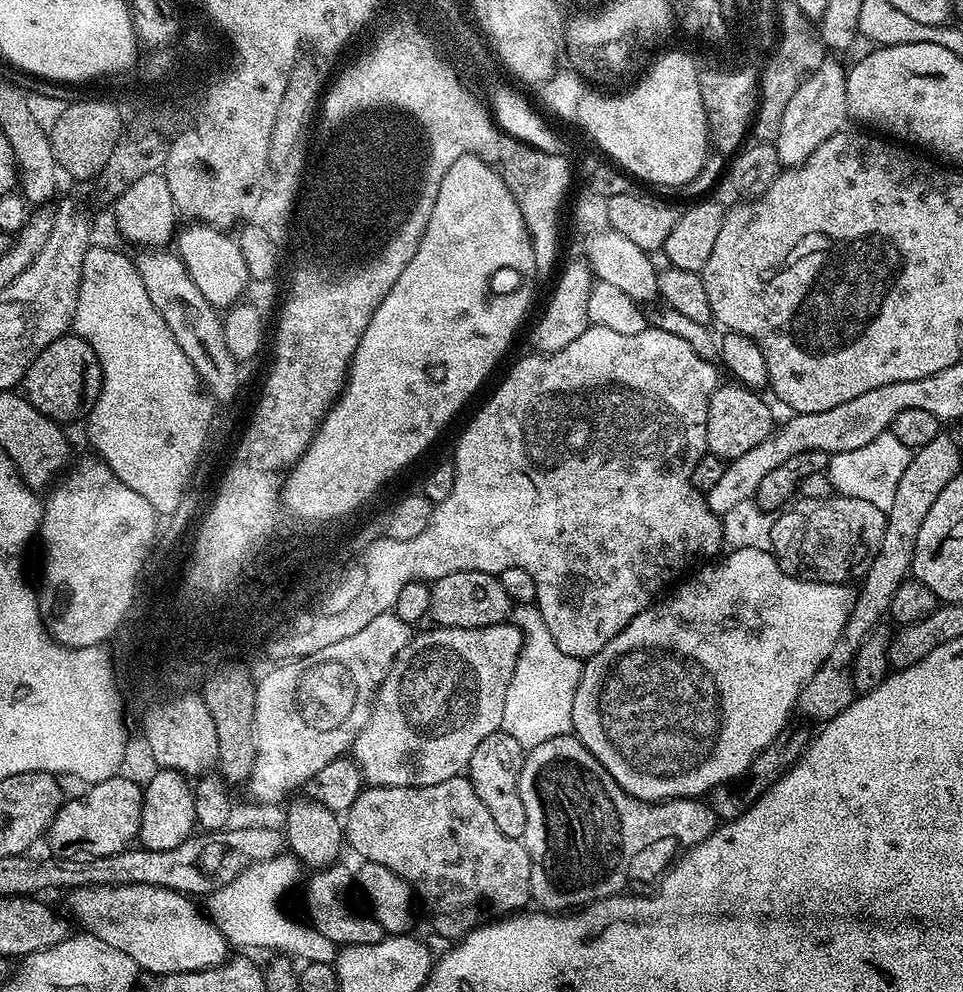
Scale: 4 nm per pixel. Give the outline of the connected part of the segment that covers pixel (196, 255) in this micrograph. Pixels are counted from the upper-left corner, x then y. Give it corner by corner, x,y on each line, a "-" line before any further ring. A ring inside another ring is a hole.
199,222
189,225
189,228
181,227
174,240
179,258
186,266
190,278
194,278
194,286
198,286
202,294
206,294
206,302
210,302
218,310
227,310
243,297
240,295
243,294
244,287
250,284
242,250
227,231

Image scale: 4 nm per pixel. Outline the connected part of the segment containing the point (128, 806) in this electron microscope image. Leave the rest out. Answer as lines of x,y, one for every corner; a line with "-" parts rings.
125,774
93,783
81,800
65,799
46,831
51,855
61,860
89,860
123,852
137,839
144,794

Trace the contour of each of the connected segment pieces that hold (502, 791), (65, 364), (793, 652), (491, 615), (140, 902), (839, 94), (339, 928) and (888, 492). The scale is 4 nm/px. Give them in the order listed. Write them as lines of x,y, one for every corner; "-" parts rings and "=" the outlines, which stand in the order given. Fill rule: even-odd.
501,730
478,742
466,769
468,781
474,786
474,794
482,798
482,806
490,810
490,818
494,818
498,830
515,840
520,840
526,830
526,806
522,806
520,793
520,775
525,755
526,749
=
65,334
48,346
37,357
30,362
26,369
22,381
23,395
37,408
44,416
48,416
57,422
64,420
76,420
91,404
96,400
97,394
102,386
100,377
100,359
94,354
90,342
86,342
81,336
75,334
=
734,548
727,554
693,571
687,579
680,582
685,584
677,583
671,589
672,596
665,595
664,601
661,599
643,608
626,627
614,634
614,638
610,638
610,642
606,642
606,646
602,646
602,650
598,650
598,654
583,661
578,690
574,694
572,732
576,739
582,742
582,746
586,746
586,750
590,750
590,754
594,754
598,762
602,762
610,778
614,778
618,786
622,786
626,792
639,800
663,802
704,798
719,784
739,781
754,762
756,755
772,745
780,733
789,727
791,720
788,719
791,718
792,712
794,716
797,711
796,699
800,696
802,686
822,666
850,618
856,593
851,587
848,589
847,583
821,584
819,580
801,580
799,576
786,574
780,569
780,563
771,551
=
451,572
431,585
430,616
441,628
485,628
503,624
514,607
499,575
490,572
=
131,884
74,888
67,896
71,919
76,919
87,935
102,938
106,946
130,954
145,973
165,976
171,972
197,972
217,968
229,959
228,939
183,892
162,886
=
825,58
822,66
811,73
800,84
798,90
790,98
785,113
782,114
781,129
775,146
779,160
783,167
796,167
804,164
810,156
826,140
841,131
844,123
849,123
848,103
846,102
846,78
848,77
845,65
840,65
836,58
=
344,862
329,864
327,868
313,871
308,880
308,889
304,892
304,904
308,907
307,919
313,928
317,928
330,942
337,946
349,944
376,944
383,940
386,933
375,916
367,911
359,912
352,905
352,888
354,892
354,872
=
891,430
878,434
866,446
858,446
858,450
831,453
826,475
832,483
833,493
850,498
862,498
862,502
870,502
870,506
878,506
878,510
887,513
894,503
894,494
898,491
898,482
906,466
910,466
913,449
902,446
898,438
894,438

